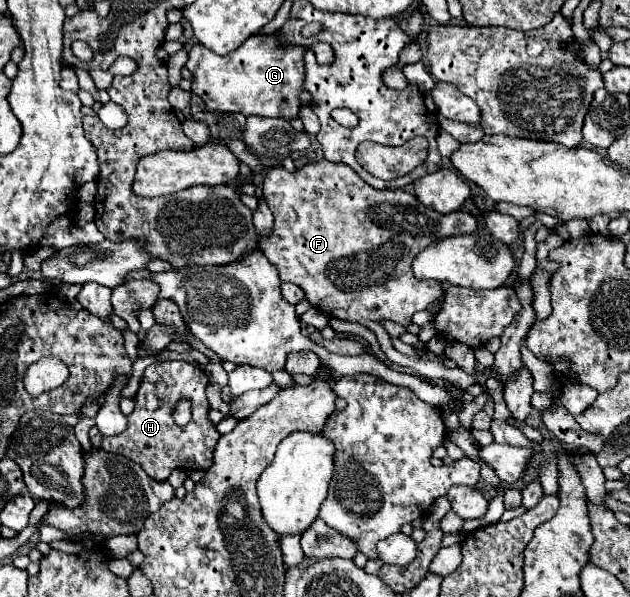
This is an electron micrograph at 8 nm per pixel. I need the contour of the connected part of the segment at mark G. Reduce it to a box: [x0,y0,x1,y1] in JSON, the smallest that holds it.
[185,35,303,121]

